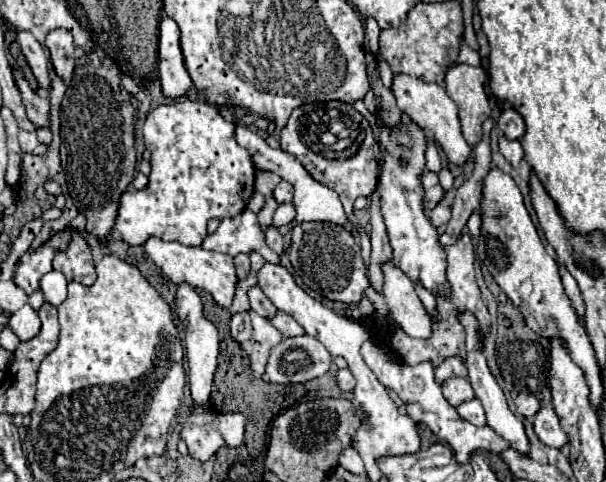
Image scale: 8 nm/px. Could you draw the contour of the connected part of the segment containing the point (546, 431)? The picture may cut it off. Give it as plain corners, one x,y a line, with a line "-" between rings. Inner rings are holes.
544,406
538,410
538,414
534,418
534,430
546,446
562,448
568,442
568,436
560,428
560,420
558,420
552,406

